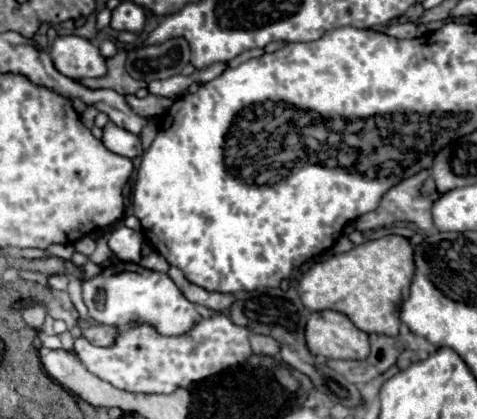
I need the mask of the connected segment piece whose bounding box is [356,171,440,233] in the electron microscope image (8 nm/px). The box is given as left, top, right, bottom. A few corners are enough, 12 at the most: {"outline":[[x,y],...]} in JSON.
{"outline":[[428,171],[388,189],[376,211],[356,221],[358,231],[412,221],[432,231],[432,203],[420,195]]}

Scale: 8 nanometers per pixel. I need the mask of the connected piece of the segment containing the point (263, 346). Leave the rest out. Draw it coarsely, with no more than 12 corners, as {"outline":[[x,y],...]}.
{"outline":[[250,335],[250,347],[258,355],[278,357],[272,337]]}

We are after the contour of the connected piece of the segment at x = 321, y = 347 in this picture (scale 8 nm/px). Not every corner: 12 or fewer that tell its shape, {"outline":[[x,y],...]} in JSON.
{"outline":[[336,311],[312,313],[306,341],[326,359],[366,359],[368,335]]}

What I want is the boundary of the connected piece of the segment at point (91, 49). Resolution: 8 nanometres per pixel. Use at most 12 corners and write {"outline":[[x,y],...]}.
{"outline":[[56,37],[54,67],[70,79],[104,77],[106,61],[88,39]]}

